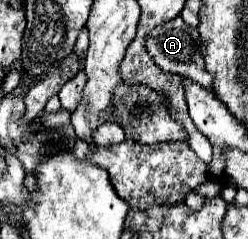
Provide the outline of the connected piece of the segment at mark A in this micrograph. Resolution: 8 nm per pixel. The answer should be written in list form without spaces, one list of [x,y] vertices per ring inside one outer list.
[[[181,16],[173,18],[171,22],[165,22],[157,28],[153,28],[145,40],[145,46],[149,50],[149,54],[153,56],[153,60],[157,62],[157,66],[165,72],[175,72],[181,74],[189,80],[193,80],[195,84],[211,90],[213,88],[213,74],[209,74],[205,70],[205,44],[201,44],[201,34],[197,32],[197,28],[189,26],[183,22]]]

